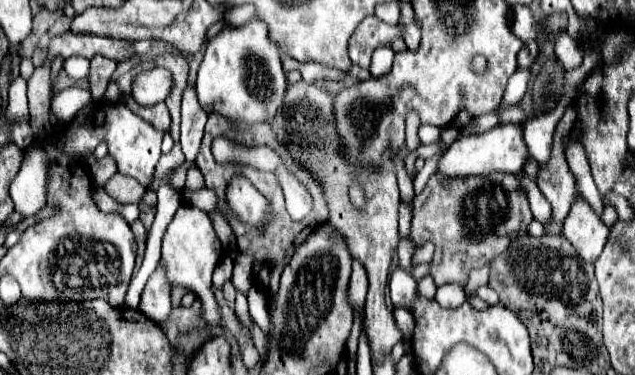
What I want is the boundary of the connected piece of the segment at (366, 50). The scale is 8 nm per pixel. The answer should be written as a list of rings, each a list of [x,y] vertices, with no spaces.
[[[368,16],[366,20],[362,20],[362,24],[358,24],[358,28],[354,30],[354,36],[350,36],[348,56],[352,64],[358,64],[360,68],[368,68],[372,52],[378,46],[390,44],[394,36],[400,36],[398,26],[384,24],[376,16]]]

